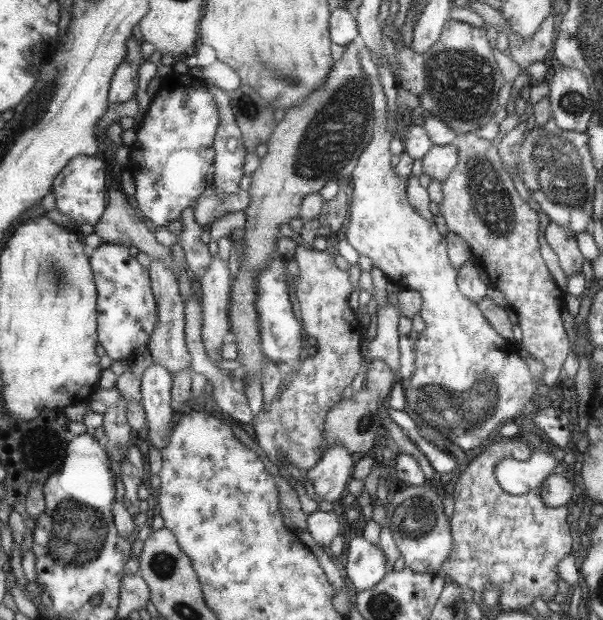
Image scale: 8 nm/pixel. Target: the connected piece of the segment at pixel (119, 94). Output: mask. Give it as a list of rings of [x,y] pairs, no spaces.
[[[129,39],[125,62],[118,67],[110,84],[110,106],[136,98],[138,66],[146,61],[141,52],[143,42],[143,39]]]

